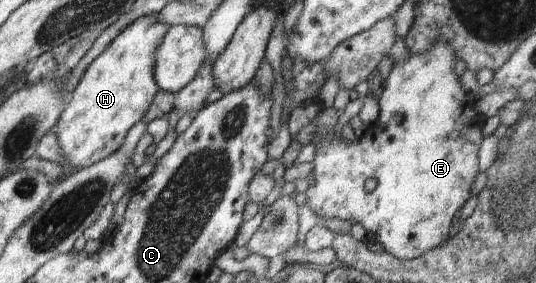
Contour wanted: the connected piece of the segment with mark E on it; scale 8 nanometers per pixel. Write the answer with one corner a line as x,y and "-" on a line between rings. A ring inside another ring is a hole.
443,40
443,42
435,42
431,46
431,50
427,50
425,54
409,54
409,57
402,61
394,62
393,68
389,73
389,76
384,82
384,89
379,97
378,103
380,113
377,120
368,127
365,128
361,138
355,139
355,142
349,142
345,140
343,136
333,136
334,125
339,120
340,112
335,107
327,107
321,109
316,116
317,124
317,137
319,144
315,148
315,158
312,161
314,169
311,176
315,179
315,185
309,187
305,192
300,195
299,199
302,205
309,206
317,215
318,221
322,224
323,220
327,218
339,218
341,220
352,220
353,224
361,224
364,228
371,228
370,239
372,241
382,244
385,252
392,254
395,258
401,260
411,260
425,254
429,250
441,246
447,238
449,238
449,232
452,230
452,226
455,224
455,220
458,218
459,210
461,210
463,204
471,198
471,188
475,182
477,174
480,173
480,168
477,167
477,150
479,150
479,144
483,139
483,134
479,130
477,124
471,124
470,117
474,114
476,104
468,104
471,99
467,100
467,93
461,88
461,80
455,71
455,60
457,60
451,46
-
373,178
377,180
377,185
372,192
365,190
365,182

